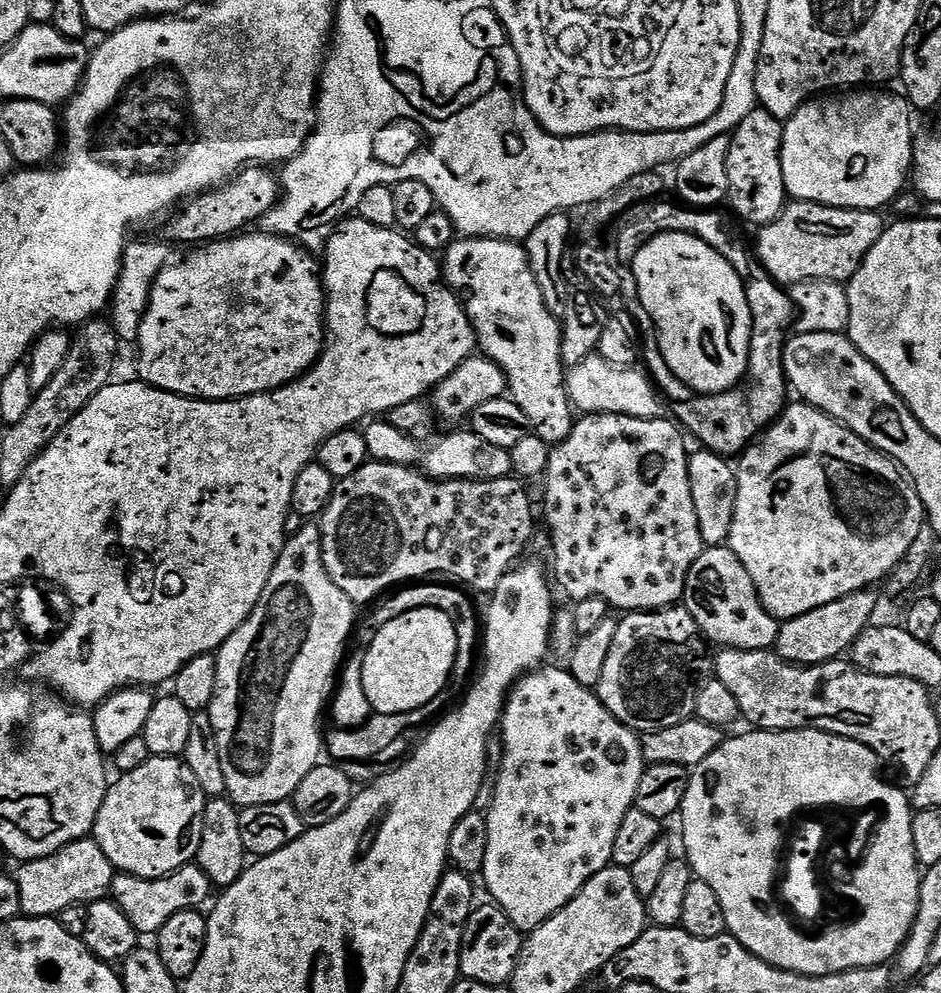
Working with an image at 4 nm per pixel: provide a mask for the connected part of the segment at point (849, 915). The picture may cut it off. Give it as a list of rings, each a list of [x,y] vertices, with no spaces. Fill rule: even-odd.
[[[813,728],[793,732],[747,731],[733,740],[732,737],[725,739],[718,750],[710,754],[710,758],[691,769],[678,821],[680,820],[680,828],[684,831],[683,855],[692,867],[695,879],[706,882],[706,886],[712,887],[714,894],[718,894],[718,902],[722,902],[722,914],[726,914],[726,926],[730,935],[742,942],[746,950],[784,972],[797,972],[799,976],[829,976],[855,968],[887,965],[908,939],[912,923],[918,914],[922,865],[914,854],[914,809],[909,793],[880,780],[876,773],[876,753],[845,736],[835,736]]]

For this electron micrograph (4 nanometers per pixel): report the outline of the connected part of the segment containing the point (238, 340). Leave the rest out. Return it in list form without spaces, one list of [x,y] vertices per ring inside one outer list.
[[[263,230],[252,231],[211,241],[189,251],[192,253],[185,260],[180,260],[177,264],[169,263],[161,268],[152,282],[152,290],[148,293],[148,309],[144,311],[140,333],[135,339],[135,343],[140,344],[139,379],[143,383],[150,384],[163,392],[173,392],[176,396],[190,396],[194,400],[238,400],[242,396],[257,396],[281,388],[283,384],[291,384],[293,380],[297,380],[316,365],[316,360],[324,349],[325,314],[324,282],[317,257],[285,237],[271,236]]]

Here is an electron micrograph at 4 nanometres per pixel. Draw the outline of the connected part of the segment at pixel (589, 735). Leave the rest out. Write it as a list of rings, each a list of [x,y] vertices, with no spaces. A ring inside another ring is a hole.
[[[541,666],[535,672],[523,676],[508,693],[508,700],[504,704],[504,714],[498,725],[499,735],[504,735],[505,756],[500,764],[500,773],[494,777],[496,786],[494,802],[486,809],[490,843],[486,846],[486,862],[482,879],[488,887],[489,894],[492,895],[489,896],[491,903],[497,904],[506,914],[506,918],[510,918],[510,922],[514,922],[514,926],[522,934],[533,932],[535,928],[542,926],[542,922],[558,914],[558,910],[567,906],[580,893],[582,886],[586,886],[586,882],[594,878],[594,874],[598,874],[603,868],[612,864],[614,838],[618,834],[618,826],[622,826],[622,818],[626,818],[626,814],[636,803],[638,782],[642,782],[642,774],[646,767],[640,736],[622,722],[618,722],[614,714],[606,710],[606,706],[595,691],[582,686],[582,682],[578,682],[578,678],[574,678],[567,667],[548,667]]]

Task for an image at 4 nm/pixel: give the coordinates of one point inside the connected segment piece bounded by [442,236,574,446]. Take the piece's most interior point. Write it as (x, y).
(514, 327)

